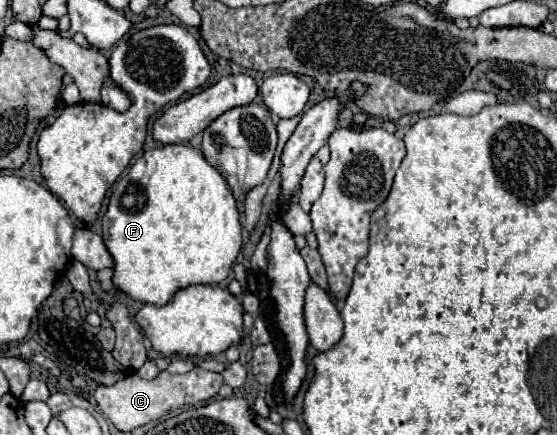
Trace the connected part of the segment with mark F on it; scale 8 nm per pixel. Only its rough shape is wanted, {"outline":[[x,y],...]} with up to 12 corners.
{"outline":[[186,144],[144,152],[102,218],[114,284],[164,306],[226,280],[242,224]]}

